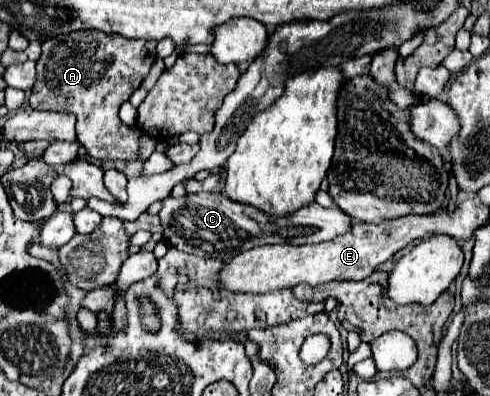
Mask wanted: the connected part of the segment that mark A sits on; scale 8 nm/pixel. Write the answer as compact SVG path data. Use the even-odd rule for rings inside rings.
M78 30L50 38L42 44L42 56L36 62L36 84L30 94L30 106L34 110L74 114L78 140L92 158L136 160L140 132L124 126L118 110L142 84L154 60L154 40L128 40L100 30Z

